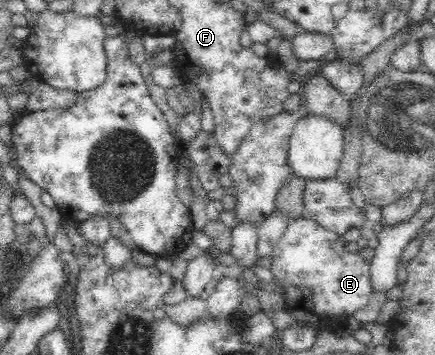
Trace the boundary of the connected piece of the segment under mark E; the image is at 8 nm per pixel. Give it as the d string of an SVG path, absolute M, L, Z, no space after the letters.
M300 217L287 227L270 257L273 283L284 290L285 309L291 311L295 321L308 323L316 331L340 327L374 293L371 262L359 251L344 250L344 242L339 234L324 229L312 218Z

